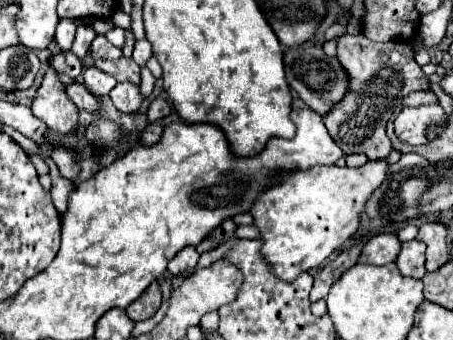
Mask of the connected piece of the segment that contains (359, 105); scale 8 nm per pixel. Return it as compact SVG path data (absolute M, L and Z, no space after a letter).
M341 35L337 43L337 61L349 75L349 89L345 97L323 115L323 123L333 137L333 141L343 149L345 155L365 153L369 161L387 157L393 147L385 135L385 125L401 101L413 91L427 91L429 81L421 67L415 63L415 53L411 45L397 43L375 43L365 35Z

